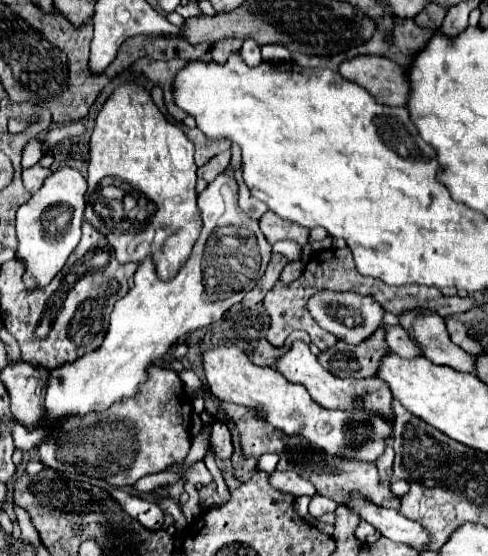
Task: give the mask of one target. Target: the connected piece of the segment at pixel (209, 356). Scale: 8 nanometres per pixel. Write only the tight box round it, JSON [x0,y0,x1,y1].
[202,347,392,463]

